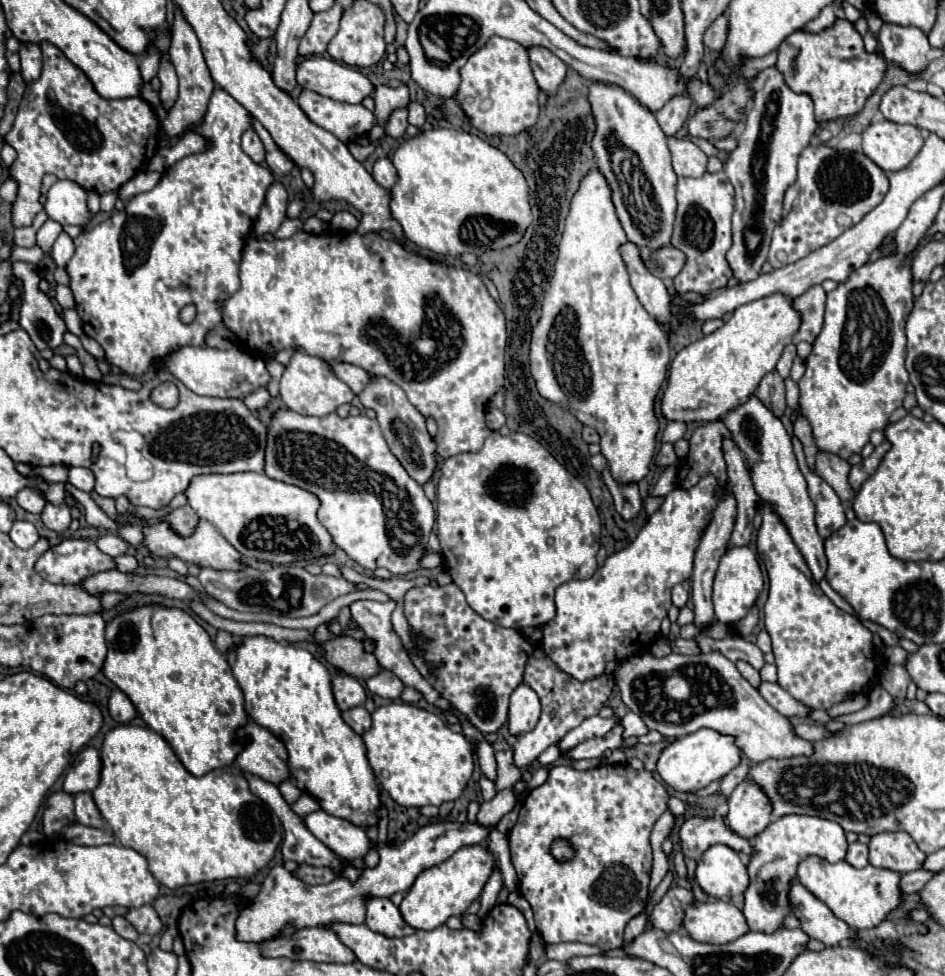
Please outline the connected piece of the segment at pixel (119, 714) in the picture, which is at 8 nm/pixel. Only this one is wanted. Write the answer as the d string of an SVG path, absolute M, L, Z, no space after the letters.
M113 691L109 697L109 713L117 723L129 723L133 717L137 717L137 709L131 703L131 699L123 691Z

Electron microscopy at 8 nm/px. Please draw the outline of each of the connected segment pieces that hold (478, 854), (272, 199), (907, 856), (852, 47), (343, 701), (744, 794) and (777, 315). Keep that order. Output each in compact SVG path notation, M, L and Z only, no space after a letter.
M471 845L471 847L461 847L457 853L453 853L447 861L425 869L419 873L411 889L405 893L399 911L405 919L407 925L413 929L423 929L431 931L439 925L443 925L451 915L463 915L467 907L479 899L483 885L487 883L491 871L495 867L495 857L489 853L487 847L483 845Z
M275 181L267 189L265 203L263 203L257 223L255 223L257 237L263 237L267 233L275 233L285 219L285 211L287 211L287 191L281 183Z
M879 833L869 841L869 863L875 867L893 869L899 873L917 871L923 867L927 855L919 851L911 835L897 833Z
M837 19L831 27L809 33L795 31L779 45L775 69L783 75L787 87L795 93L807 93L815 105L815 119L847 121L857 115L885 77L887 61L883 53L867 53L863 37L847 19Z
M345 673L333 675L333 695L335 695L337 707L341 711L365 705L365 699L367 699L367 693L365 693L365 687L361 685L361 681L351 675L345 675Z
M749 779L735 787L727 803L729 813L725 817L725 823L739 837L751 839L771 823L771 803L761 787Z
M767 295L737 307L731 319L711 335L687 345L671 361L663 415L669 421L715 421L723 413L747 401L759 381L775 369L783 349L801 325L801 315L787 295Z

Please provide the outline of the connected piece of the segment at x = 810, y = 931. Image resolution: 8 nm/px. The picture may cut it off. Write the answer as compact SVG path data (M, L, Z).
M799 881L791 885L791 905L795 917L801 921L801 929L811 937L823 941L827 947L835 947L841 941L849 941L857 937L857 931L847 923L837 919L833 911L815 899Z

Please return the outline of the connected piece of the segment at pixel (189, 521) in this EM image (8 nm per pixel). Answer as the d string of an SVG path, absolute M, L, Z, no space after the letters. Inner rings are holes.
M185 505L185 507L181 507L181 509L175 509L173 513L169 513L169 515L163 517L163 519L167 519L167 521L171 523L171 527L173 527L179 535L183 535L183 537L191 535L191 531L195 529L195 525L197 525L197 521L199 521L197 513L195 513L189 505Z

